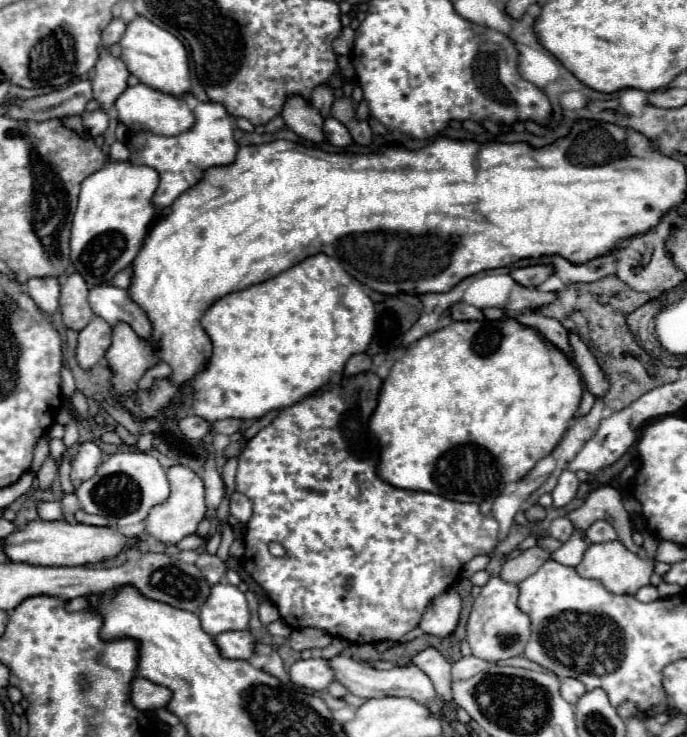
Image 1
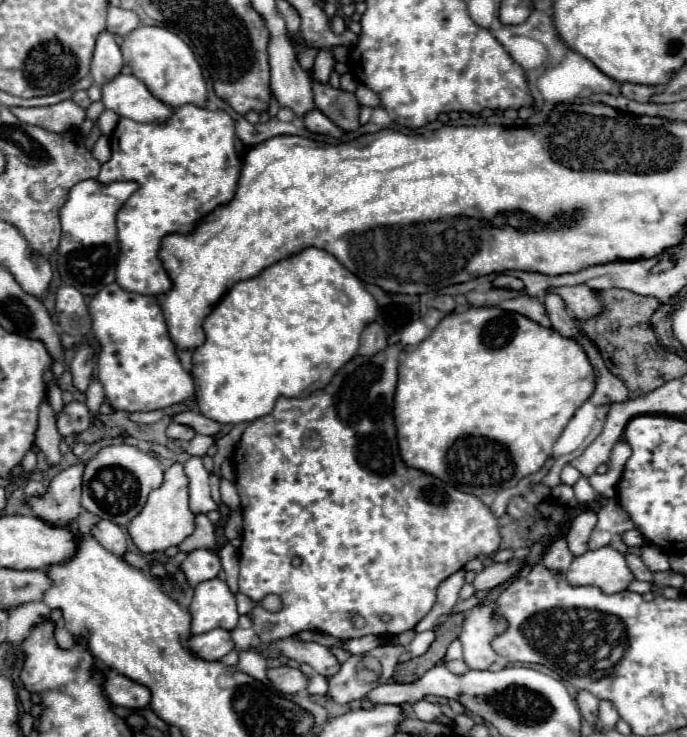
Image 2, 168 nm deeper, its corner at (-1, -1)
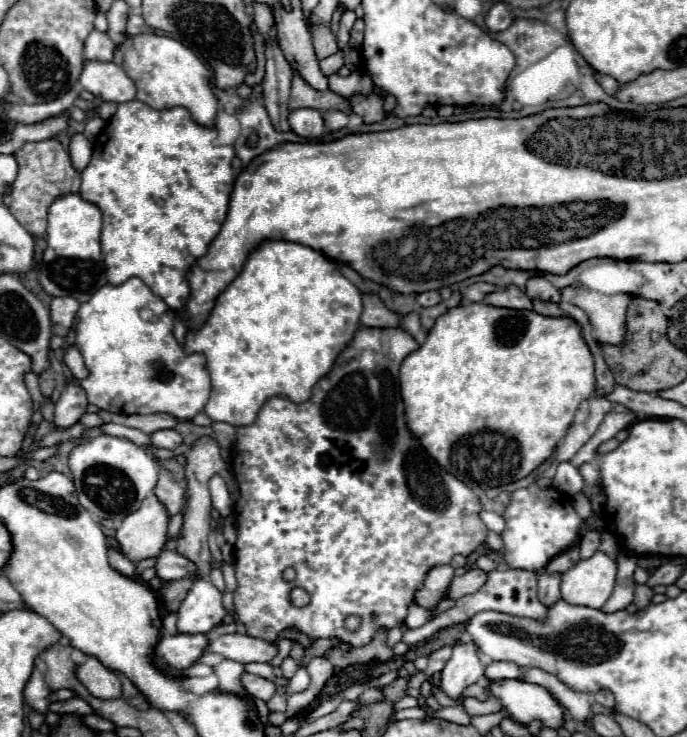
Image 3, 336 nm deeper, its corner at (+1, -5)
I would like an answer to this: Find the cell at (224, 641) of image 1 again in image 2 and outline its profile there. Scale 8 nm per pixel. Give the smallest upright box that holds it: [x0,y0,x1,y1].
[184,629,234,661]

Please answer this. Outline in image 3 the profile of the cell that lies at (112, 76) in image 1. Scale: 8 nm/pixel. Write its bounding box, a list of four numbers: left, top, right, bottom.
[84,31,114,61]

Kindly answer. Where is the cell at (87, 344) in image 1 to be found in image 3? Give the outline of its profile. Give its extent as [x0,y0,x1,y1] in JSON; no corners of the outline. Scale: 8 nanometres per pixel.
[54,383,88,427]

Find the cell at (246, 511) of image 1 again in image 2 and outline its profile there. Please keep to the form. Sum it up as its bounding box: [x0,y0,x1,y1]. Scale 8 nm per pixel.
[220,479,240,511]

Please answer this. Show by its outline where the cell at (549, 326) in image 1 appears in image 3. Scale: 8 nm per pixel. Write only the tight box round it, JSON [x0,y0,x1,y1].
[484,285,532,309]

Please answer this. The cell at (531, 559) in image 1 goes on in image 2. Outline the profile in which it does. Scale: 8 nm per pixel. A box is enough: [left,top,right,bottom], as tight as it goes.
[474,559,526,591]

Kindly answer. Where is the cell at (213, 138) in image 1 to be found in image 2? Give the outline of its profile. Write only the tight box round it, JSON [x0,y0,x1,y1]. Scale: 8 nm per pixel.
[98,105,240,295]

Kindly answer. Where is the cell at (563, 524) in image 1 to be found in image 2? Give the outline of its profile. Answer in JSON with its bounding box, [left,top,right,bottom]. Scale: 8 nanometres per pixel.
[544,537,574,571]

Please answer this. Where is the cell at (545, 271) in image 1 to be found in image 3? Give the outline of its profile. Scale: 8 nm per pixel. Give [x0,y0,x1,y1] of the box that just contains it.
[462,283,496,303]

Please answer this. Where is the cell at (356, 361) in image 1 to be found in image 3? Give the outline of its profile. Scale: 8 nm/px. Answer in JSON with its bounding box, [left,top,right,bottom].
[360,293,402,327]

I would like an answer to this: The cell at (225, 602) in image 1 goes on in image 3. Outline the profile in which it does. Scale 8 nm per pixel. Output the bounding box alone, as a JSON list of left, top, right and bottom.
[178,579,226,633]

